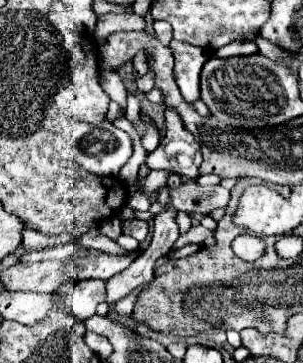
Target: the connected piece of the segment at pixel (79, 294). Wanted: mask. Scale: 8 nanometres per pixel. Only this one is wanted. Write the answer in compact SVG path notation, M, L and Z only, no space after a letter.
M79 280L67 294L65 308L77 320L87 320L95 314L97 304L103 302L103 280Z

